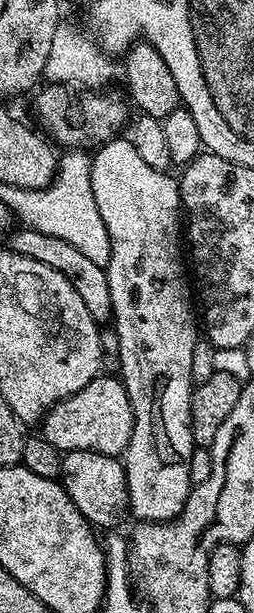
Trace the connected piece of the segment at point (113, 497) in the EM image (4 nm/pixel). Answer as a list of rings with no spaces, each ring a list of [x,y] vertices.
[[[67,451],[61,456],[61,477],[59,480],[62,487],[65,488],[65,492],[71,497],[71,501],[75,501],[75,509],[79,509],[79,513],[83,513],[83,517],[94,528],[100,529],[100,527],[113,527],[109,529],[117,529],[121,522],[126,518],[130,518],[131,512],[129,509],[129,490],[127,489],[127,477],[125,476],[125,464],[116,455],[104,455],[103,453],[95,453],[94,451]]]

